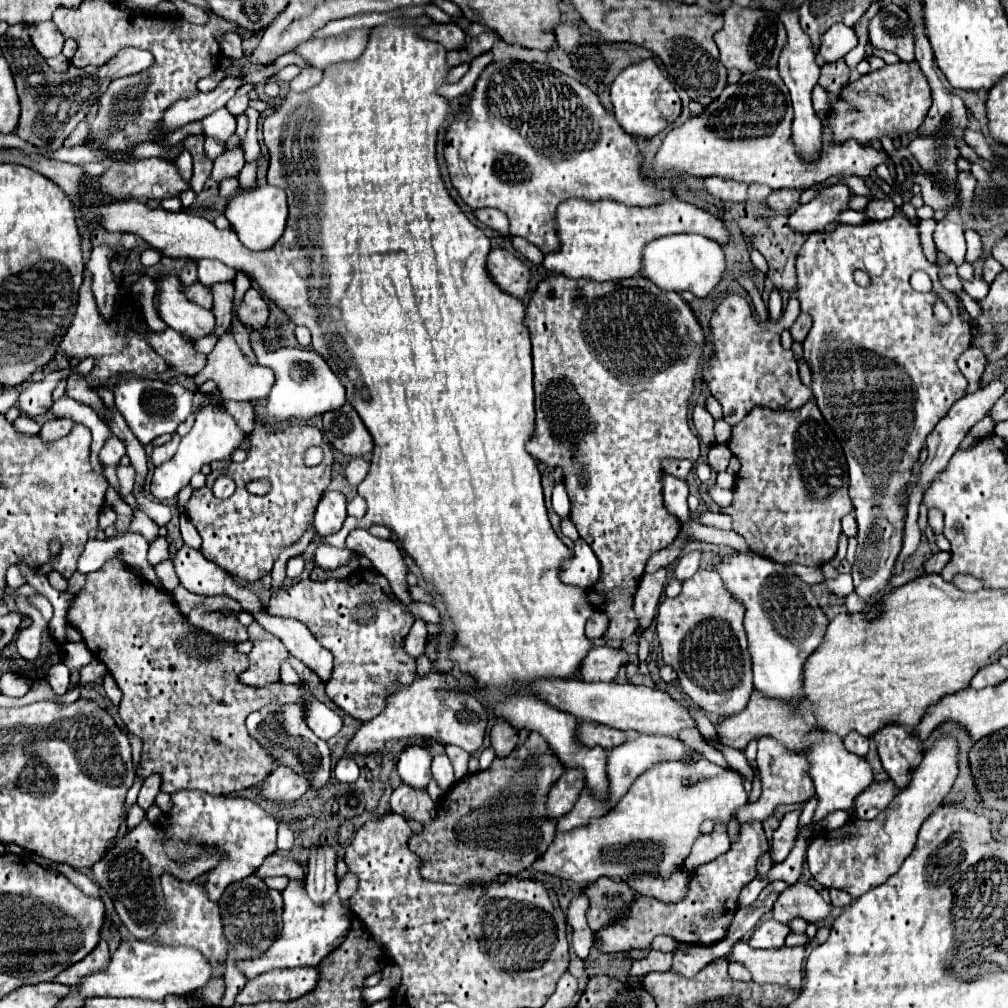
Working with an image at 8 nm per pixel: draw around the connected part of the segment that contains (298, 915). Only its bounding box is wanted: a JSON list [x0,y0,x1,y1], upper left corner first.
[240,879,352,979]

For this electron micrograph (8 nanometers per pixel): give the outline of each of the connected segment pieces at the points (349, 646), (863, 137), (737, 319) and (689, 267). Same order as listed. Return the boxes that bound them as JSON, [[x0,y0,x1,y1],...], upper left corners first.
[[268,569,416,723],[826,63,930,145],[704,287,812,425],[640,235,724,297]]

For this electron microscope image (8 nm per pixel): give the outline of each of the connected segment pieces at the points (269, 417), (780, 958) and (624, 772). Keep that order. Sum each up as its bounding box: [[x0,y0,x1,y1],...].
[[254,345,346,427],[730,943,804,989],[608,735,694,803]]

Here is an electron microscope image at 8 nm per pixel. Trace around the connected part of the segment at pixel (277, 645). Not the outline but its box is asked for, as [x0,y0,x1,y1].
[238,619,288,687]

